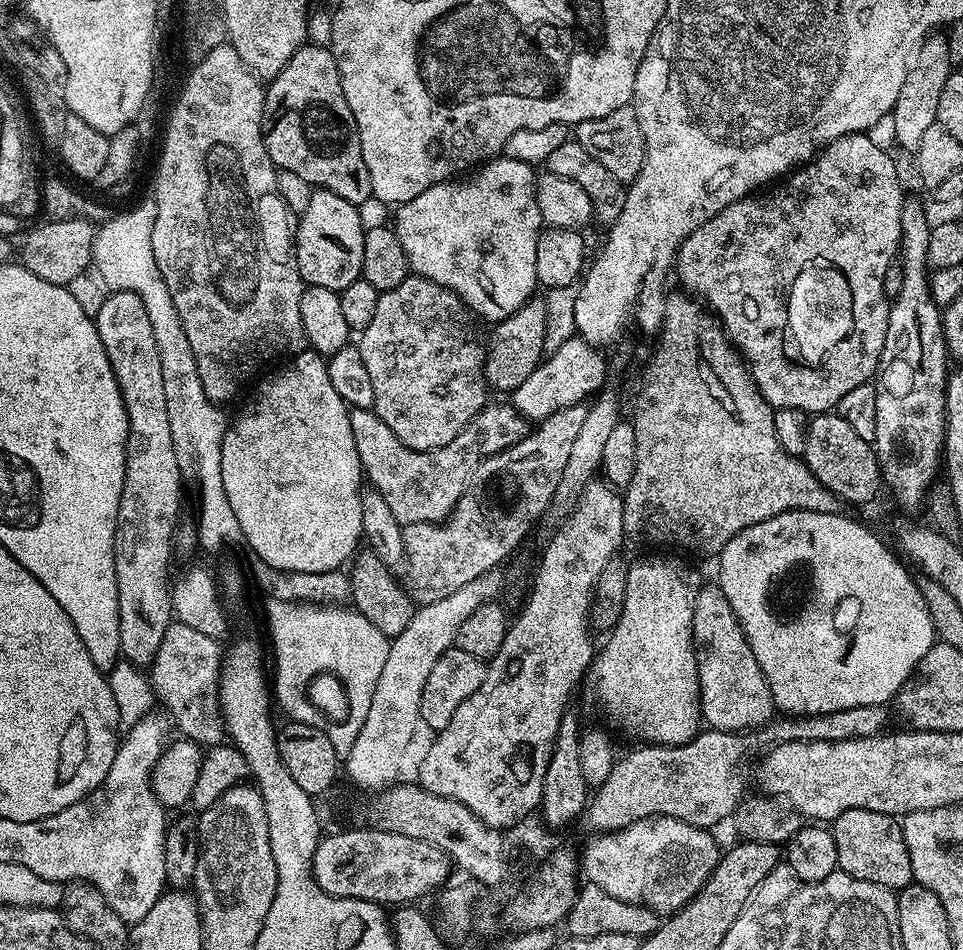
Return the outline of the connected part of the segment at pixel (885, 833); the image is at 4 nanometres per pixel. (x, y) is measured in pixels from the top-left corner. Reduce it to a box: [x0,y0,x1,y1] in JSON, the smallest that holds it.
[830,810,913,890]

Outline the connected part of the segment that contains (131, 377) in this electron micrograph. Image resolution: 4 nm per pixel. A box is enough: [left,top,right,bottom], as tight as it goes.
[94,291,184,666]

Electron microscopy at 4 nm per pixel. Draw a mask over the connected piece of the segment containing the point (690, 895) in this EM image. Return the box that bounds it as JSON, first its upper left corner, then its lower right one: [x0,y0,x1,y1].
[582,816,722,914]

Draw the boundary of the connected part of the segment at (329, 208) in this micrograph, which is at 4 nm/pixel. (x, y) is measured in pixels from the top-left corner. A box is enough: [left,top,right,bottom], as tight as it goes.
[294,191,365,292]

